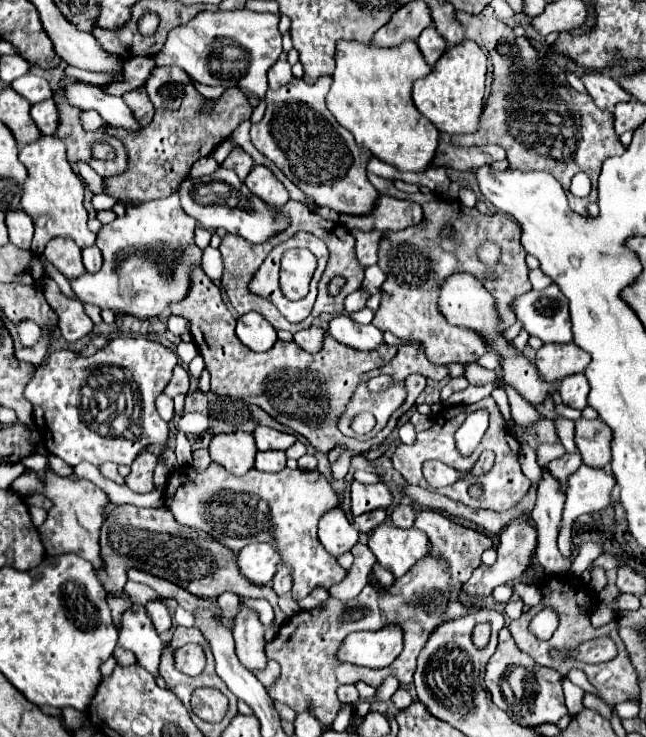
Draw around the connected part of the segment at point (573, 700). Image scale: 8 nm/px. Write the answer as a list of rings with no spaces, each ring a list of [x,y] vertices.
[[[563,681],[563,691],[565,691],[565,701],[567,701],[567,709],[569,709],[569,715],[577,715],[581,709],[583,709],[583,695],[585,691],[581,687],[577,687],[575,683],[571,681]]]

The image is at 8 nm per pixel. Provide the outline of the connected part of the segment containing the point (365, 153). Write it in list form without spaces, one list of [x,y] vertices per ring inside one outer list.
[[[323,75],[313,85],[303,79],[293,79],[281,89],[269,89],[265,93],[265,115],[251,127],[251,143],[261,155],[273,161],[287,179],[311,195],[319,207],[363,217],[375,209],[381,197],[365,175],[367,161],[373,155],[369,149],[355,145],[353,135],[343,129],[325,107],[331,81],[331,75]]]

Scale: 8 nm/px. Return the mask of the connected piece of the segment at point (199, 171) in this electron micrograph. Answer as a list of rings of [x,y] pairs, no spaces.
[[[209,155],[209,157],[203,157],[203,159],[199,159],[199,161],[193,165],[193,169],[191,169],[191,177],[195,179],[195,177],[207,175],[207,173],[213,173],[215,167],[219,167],[219,163],[217,163],[211,155]]]

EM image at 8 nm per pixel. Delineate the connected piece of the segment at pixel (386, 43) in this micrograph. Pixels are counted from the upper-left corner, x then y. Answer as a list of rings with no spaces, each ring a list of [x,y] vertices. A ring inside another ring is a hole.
[[[411,1],[397,9],[389,23],[385,23],[375,35],[373,43],[379,47],[395,47],[405,39],[417,39],[425,27],[431,25],[431,11],[423,1]]]

